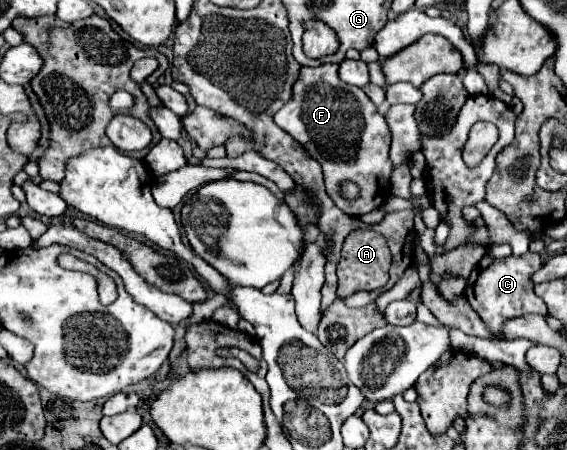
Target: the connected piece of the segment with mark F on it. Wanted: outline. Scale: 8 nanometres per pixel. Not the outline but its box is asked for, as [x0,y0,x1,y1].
[274,64,392,216]

